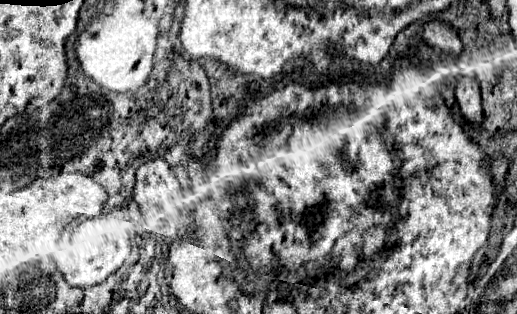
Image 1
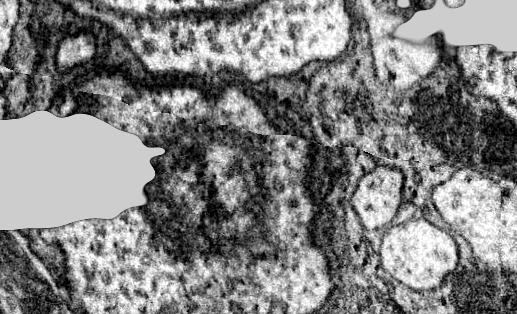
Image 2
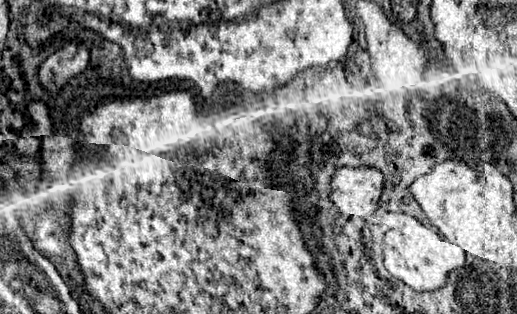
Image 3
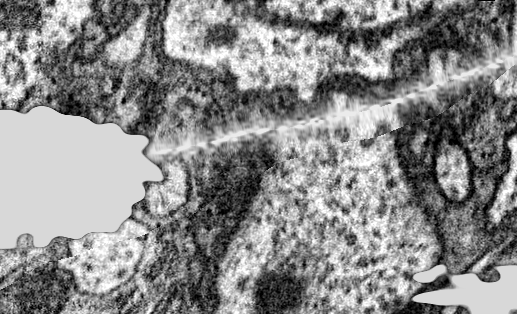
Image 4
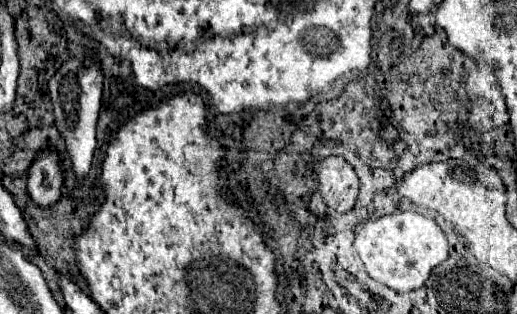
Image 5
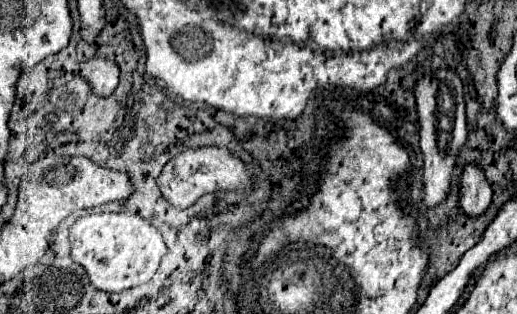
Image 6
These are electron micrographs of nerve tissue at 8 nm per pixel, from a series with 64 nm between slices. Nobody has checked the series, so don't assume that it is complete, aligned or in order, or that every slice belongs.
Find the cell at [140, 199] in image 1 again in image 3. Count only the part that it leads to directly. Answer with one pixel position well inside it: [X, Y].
[357, 193]

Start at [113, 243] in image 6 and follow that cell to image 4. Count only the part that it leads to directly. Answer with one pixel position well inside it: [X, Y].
[102, 257]

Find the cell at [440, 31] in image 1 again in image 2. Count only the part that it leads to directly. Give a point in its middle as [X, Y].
[75, 50]

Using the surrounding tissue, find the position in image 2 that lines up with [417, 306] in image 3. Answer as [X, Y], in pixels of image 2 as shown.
[411, 308]

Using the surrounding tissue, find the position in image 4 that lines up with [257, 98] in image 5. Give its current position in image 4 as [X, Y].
[274, 94]

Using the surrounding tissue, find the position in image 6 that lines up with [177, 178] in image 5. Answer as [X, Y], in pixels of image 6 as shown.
[339, 178]

